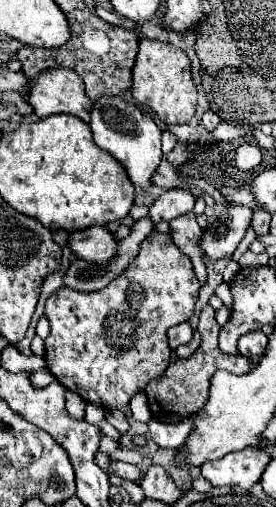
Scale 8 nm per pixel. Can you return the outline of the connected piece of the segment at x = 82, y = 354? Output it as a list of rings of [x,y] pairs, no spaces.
[[[151,233],[139,249],[139,255],[117,275],[105,289],[93,293],[81,293],[71,287],[57,289],[45,307],[51,333],[45,339],[45,363],[55,379],[69,391],[81,395],[87,403],[101,405],[105,409],[119,409],[129,413],[129,401],[135,393],[143,391],[151,379],[159,379],[169,367],[171,349],[167,343],[167,329],[187,321],[199,297],[201,283],[195,277],[193,263],[171,241],[171,235]]]

